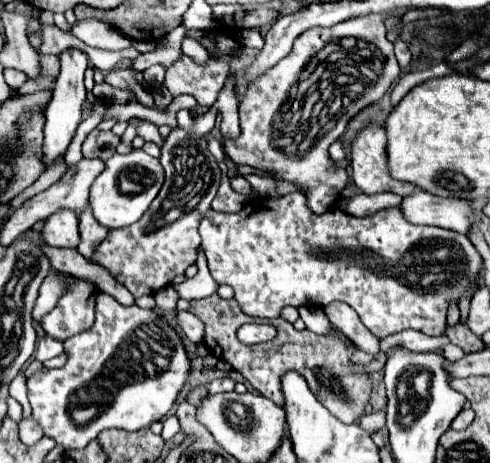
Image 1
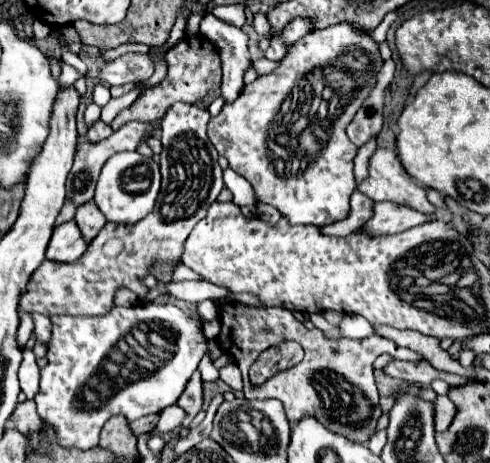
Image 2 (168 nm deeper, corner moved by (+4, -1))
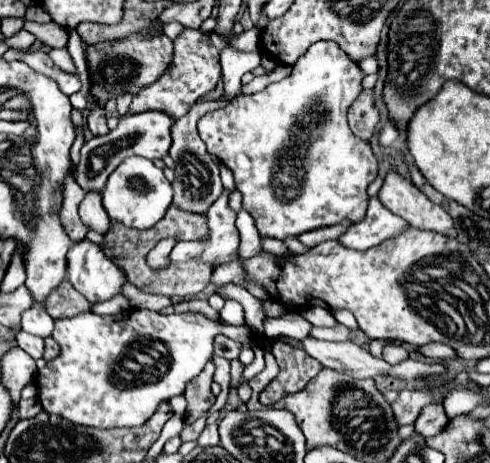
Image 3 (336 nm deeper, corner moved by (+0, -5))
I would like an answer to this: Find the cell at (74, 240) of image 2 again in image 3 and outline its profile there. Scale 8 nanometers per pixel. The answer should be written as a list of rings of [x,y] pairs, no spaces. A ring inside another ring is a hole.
[[[82,240],[82,242],[74,244],[68,252],[68,282],[80,294],[84,294],[92,304],[96,304],[96,302],[106,302],[110,298],[122,294],[122,286],[126,284],[126,276],[112,260],[108,260],[104,256],[104,252],[100,250],[98,244]]]

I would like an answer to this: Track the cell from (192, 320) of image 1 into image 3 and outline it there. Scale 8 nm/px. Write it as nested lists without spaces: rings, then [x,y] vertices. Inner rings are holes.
[[[218,336],[214,340],[214,354],[216,356],[222,356],[226,360],[234,360],[240,356],[240,350],[242,350],[242,344],[226,338],[226,336]]]

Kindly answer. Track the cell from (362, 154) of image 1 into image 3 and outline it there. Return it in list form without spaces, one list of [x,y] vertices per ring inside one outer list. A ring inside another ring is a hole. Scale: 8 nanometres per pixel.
[[[388,172],[384,178],[378,200],[392,214],[404,218],[418,230],[430,230],[448,238],[456,238],[454,222],[448,212],[442,206],[430,202],[410,180],[404,180],[396,172]]]

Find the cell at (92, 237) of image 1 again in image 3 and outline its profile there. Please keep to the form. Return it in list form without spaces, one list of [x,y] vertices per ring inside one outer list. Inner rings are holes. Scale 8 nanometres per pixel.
[[[86,192],[86,198],[80,204],[80,218],[86,228],[96,230],[104,234],[110,226],[110,218],[102,206],[102,194],[100,192]]]

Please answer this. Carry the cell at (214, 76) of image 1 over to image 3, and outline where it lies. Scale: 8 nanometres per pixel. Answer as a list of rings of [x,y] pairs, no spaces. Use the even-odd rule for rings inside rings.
[[[184,28],[178,38],[174,38],[174,58],[170,62],[170,68],[148,88],[140,90],[130,106],[130,112],[140,110],[164,110],[166,114],[172,114],[174,118],[184,116],[190,106],[210,92],[216,82],[222,76],[220,70],[220,58],[218,52],[228,44],[228,38],[216,34],[216,32],[202,32],[202,30],[188,30]]]

